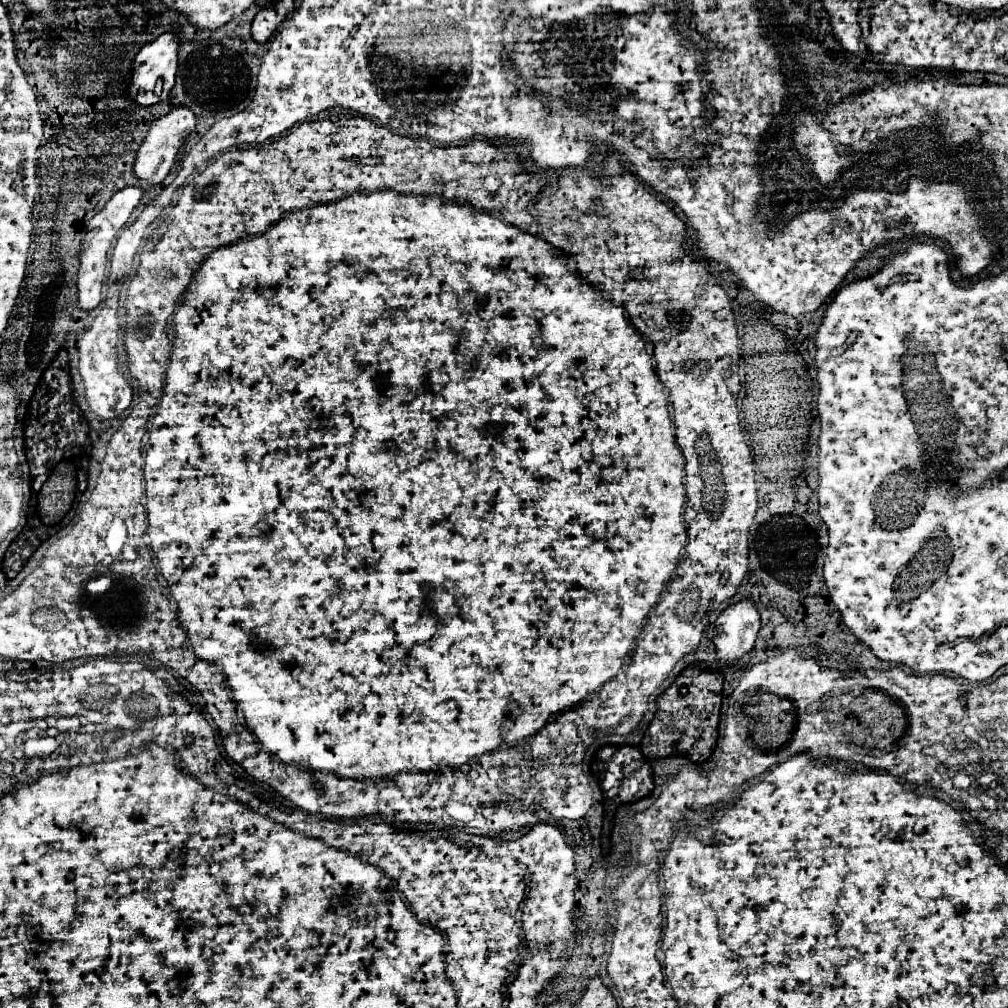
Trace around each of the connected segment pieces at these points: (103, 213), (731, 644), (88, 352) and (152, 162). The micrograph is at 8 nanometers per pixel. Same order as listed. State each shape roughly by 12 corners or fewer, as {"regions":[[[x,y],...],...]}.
{"regions":[[[118,190],[86,224],[78,308],[102,300],[108,250],[142,198]],[[744,598],[714,624],[718,670],[754,648],[760,614]],[[118,298],[100,304],[80,340],[90,410],[108,420],[132,402],[118,372]],[[190,108],[154,120],[134,160],[136,178],[160,184],[196,126]]]}

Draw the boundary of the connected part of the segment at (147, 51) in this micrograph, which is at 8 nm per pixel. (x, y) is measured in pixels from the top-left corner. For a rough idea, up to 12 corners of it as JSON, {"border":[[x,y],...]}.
{"border":[[162,34],[134,58],[126,94],[136,106],[168,98],[178,38]]}

